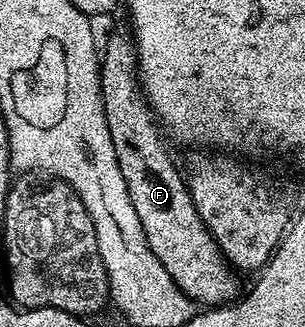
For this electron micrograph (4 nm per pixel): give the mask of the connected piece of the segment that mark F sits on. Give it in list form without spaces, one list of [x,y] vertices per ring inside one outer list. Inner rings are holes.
[[[127,36],[107,38],[106,49],[103,47],[100,52],[98,77],[102,87],[104,114],[112,134],[116,162],[120,166],[120,174],[124,174],[124,186],[128,186],[128,198],[132,198],[132,206],[136,206],[136,218],[140,218],[140,226],[152,254],[160,258],[160,266],[168,270],[175,286],[195,305],[229,304],[240,296],[239,273],[231,268],[226,255],[194,208],[187,181],[183,173],[182,176],[178,173],[166,149],[167,141],[138,82],[138,50],[135,41]]]

